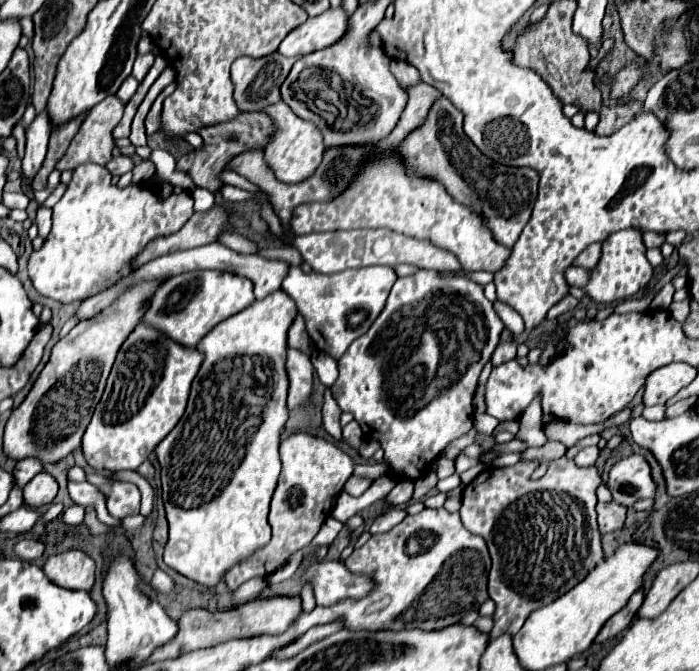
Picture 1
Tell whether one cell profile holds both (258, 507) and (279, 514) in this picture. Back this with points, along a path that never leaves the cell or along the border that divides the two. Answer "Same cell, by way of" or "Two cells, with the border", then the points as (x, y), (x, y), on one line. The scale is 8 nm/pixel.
Two cells, with the border (245, 560), (256, 551), (267, 547), (268, 543), (272, 540), (269, 510), (277, 480), (281, 473), (280, 457)

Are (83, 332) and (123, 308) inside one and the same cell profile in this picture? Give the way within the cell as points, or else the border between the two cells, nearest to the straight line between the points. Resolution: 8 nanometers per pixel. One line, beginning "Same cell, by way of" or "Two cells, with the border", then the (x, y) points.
Same cell, by way of (106, 327)

